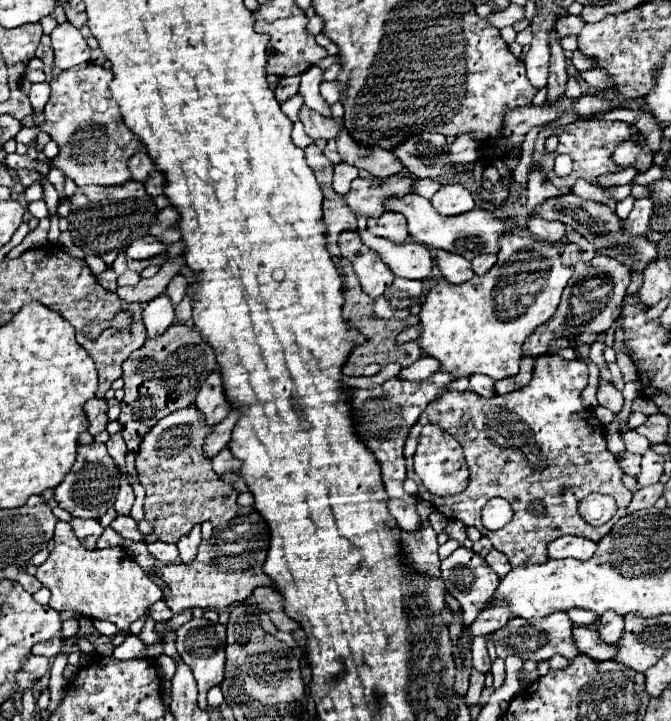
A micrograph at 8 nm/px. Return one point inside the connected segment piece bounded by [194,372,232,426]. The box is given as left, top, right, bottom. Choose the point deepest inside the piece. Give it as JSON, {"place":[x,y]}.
{"place":[211,401]}

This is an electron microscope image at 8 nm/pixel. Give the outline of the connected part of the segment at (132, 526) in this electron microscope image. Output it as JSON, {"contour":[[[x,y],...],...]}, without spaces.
{"contour":[[[118,516],[114,522],[112,522],[112,528],[126,540],[132,540],[132,542],[146,542],[146,536],[138,530],[138,524],[134,518],[130,516]]]}

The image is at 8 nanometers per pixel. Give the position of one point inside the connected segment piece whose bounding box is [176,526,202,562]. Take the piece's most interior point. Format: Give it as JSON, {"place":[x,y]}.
{"place":[187,545]}

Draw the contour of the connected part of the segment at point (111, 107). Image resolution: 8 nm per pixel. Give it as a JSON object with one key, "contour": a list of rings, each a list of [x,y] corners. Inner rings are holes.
{"contour":[[[92,62],[64,70],[56,78],[50,80],[50,100],[44,108],[42,130],[46,134],[50,134],[50,138],[60,146],[60,154],[52,160],[52,166],[60,168],[68,178],[72,178],[76,182],[76,186],[88,186],[88,184],[120,186],[120,184],[128,182],[130,170],[128,170],[126,162],[142,146],[142,144],[138,144],[136,136],[122,122],[118,104],[114,102],[114,98],[108,90],[110,80],[112,80],[112,70],[106,70]]]}

